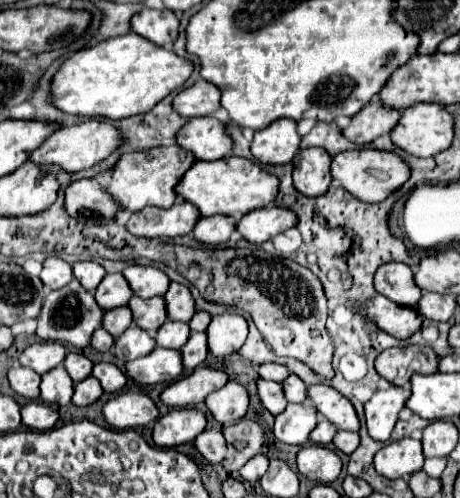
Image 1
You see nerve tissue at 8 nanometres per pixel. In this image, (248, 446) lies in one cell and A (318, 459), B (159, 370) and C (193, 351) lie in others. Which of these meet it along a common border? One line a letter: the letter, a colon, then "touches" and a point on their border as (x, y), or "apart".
A: apart
B: apart
C: apart

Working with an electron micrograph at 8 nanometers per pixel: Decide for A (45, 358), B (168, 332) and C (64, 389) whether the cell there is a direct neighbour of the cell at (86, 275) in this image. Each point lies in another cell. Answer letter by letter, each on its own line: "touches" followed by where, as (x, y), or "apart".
A: apart
B: apart
C: apart

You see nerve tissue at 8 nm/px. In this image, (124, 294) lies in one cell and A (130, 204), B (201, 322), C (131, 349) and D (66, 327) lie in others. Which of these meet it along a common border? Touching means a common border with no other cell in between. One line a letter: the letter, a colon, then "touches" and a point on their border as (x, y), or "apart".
A: apart
B: apart
C: apart
D: touches (96, 301)

